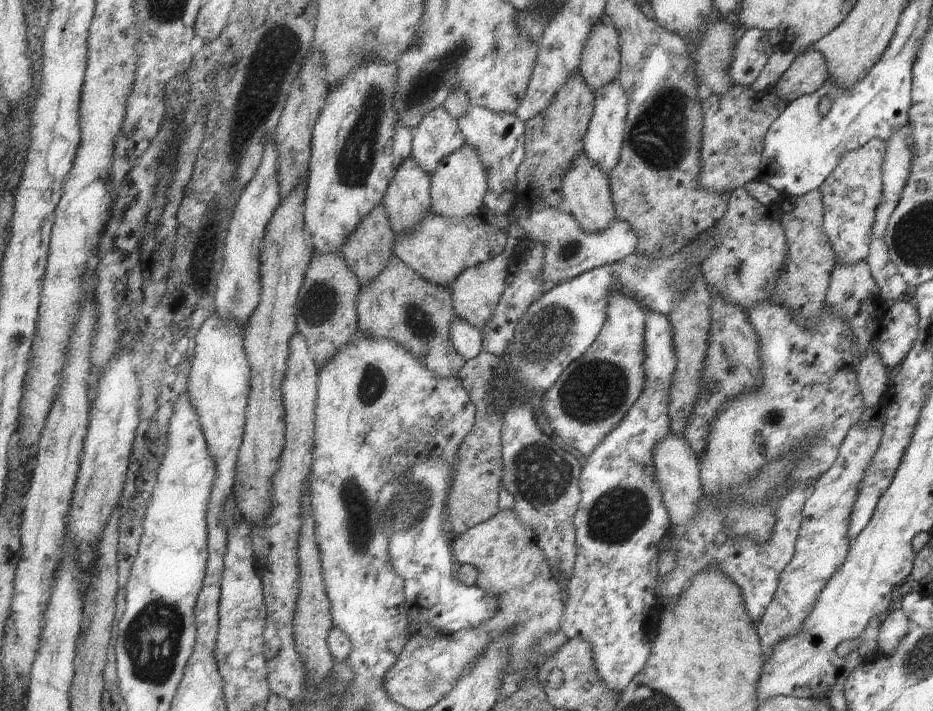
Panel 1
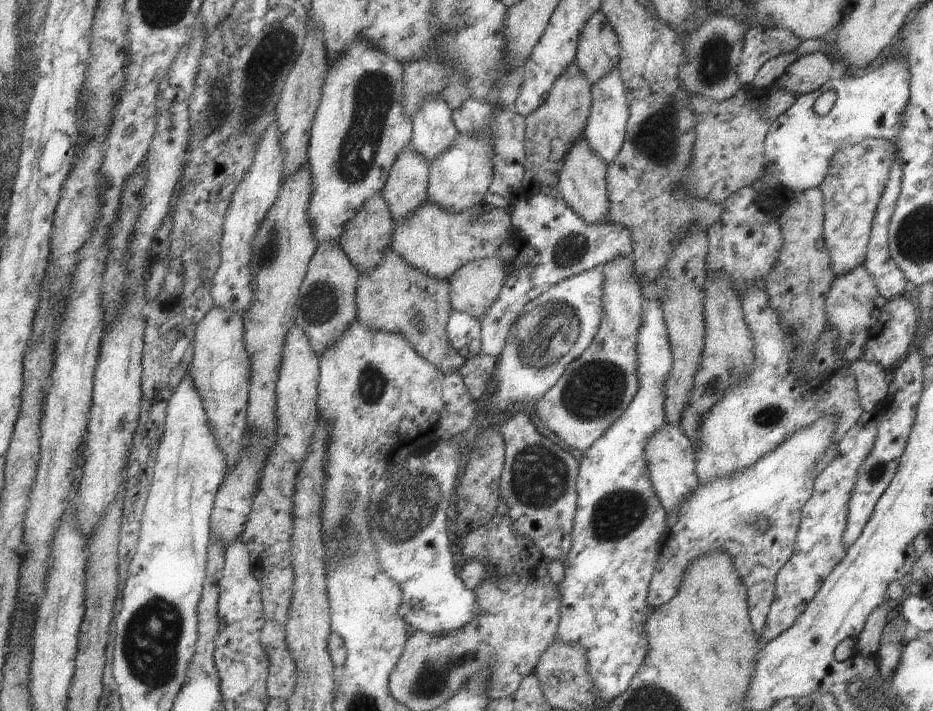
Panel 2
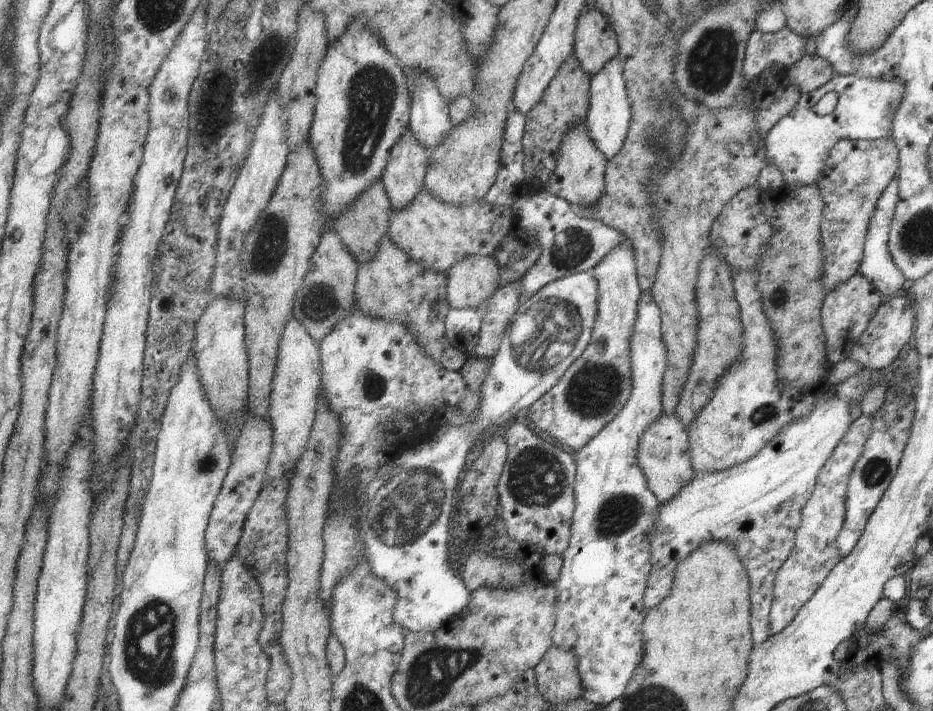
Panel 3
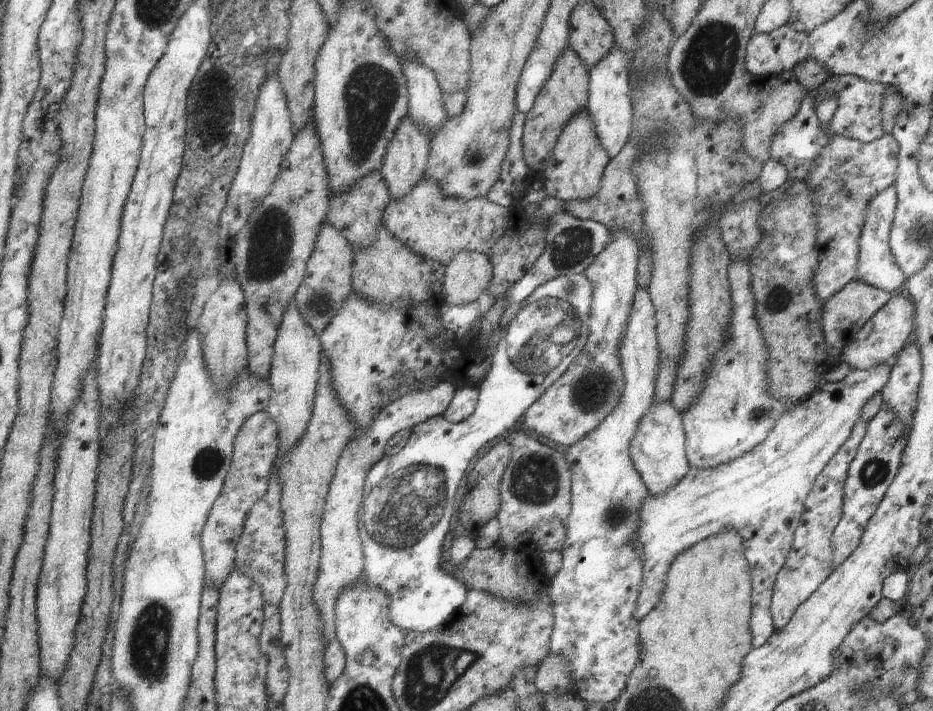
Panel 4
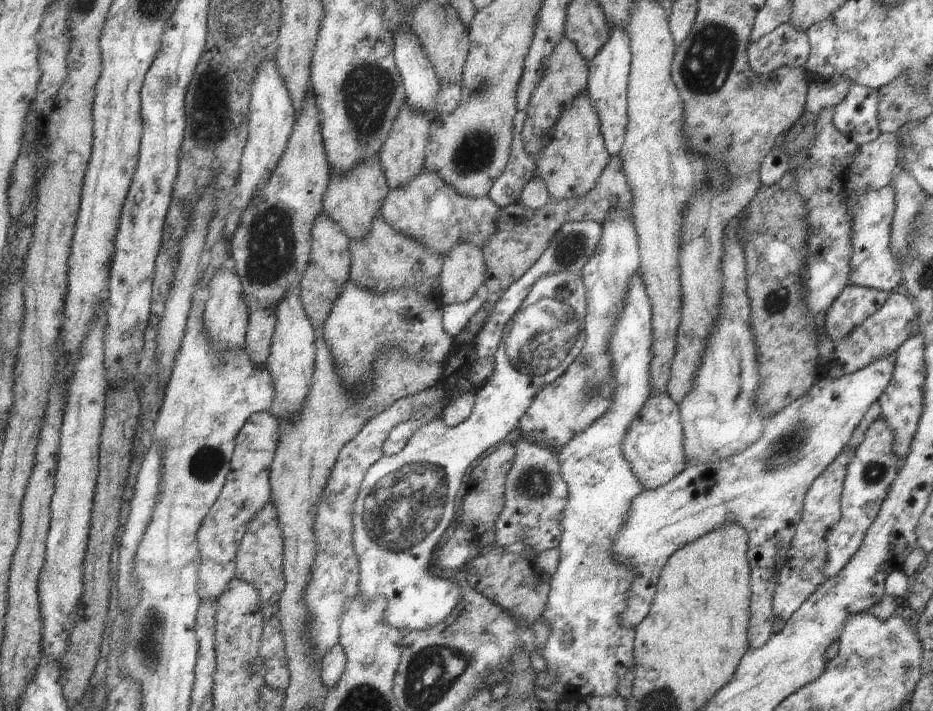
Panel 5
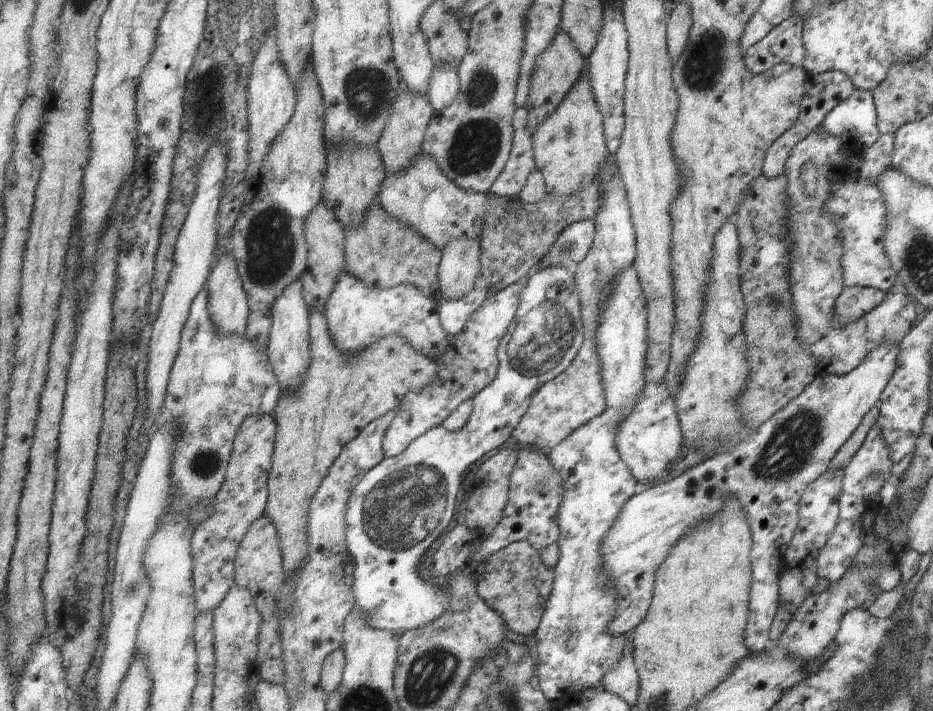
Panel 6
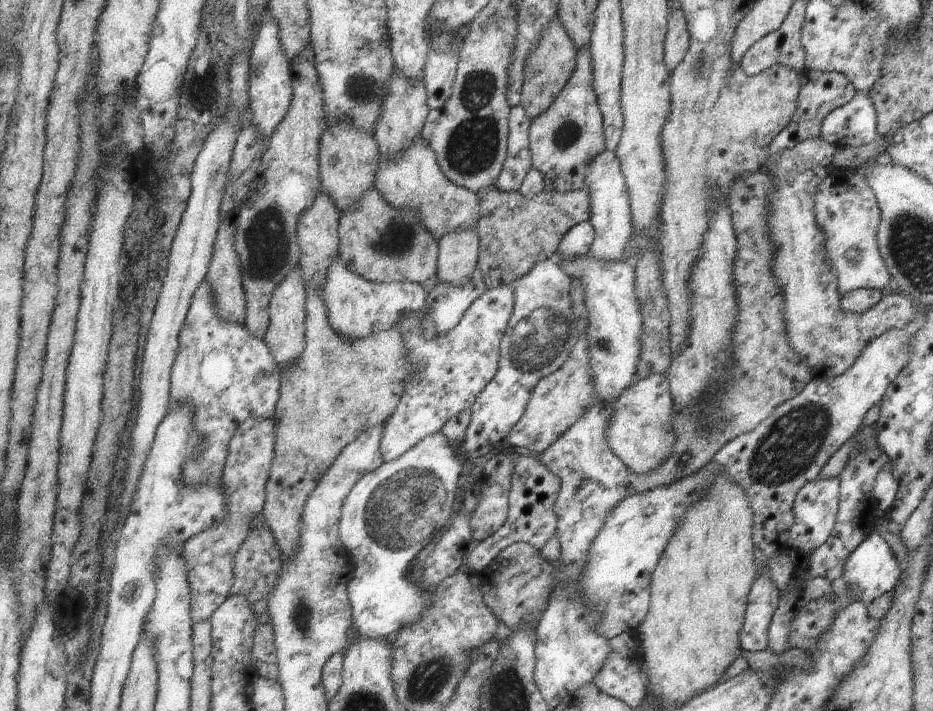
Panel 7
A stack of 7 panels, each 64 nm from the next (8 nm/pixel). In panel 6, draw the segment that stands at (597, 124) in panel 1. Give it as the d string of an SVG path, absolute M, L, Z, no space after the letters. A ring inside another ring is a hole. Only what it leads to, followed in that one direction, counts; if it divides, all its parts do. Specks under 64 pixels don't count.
M604 4L603 28L599 34L599 44L595 46L595 52L587 59L590 65L589 82L595 94L595 100L599 110L604 116L604 129L606 132L607 146L611 156L615 156L622 146L624 128L626 127L625 93L627 74L631 50L629 48L629 35L626 20L622 13L622 7L614 4Z

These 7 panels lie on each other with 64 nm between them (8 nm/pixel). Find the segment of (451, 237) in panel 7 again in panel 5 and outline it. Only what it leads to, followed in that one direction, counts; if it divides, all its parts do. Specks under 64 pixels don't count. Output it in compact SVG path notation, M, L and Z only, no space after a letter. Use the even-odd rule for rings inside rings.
M457 244L444 259L442 268L441 305L469 302L475 298L479 286L487 282L487 262L481 248L475 244Z

